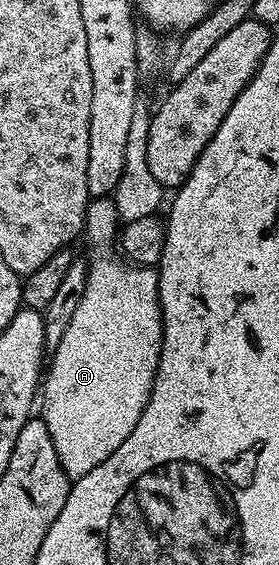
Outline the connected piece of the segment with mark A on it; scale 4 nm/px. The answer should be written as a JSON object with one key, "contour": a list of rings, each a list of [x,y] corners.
{"contour":[[[98,256],[88,264],[88,282],[72,322],[60,338],[60,346],[48,360],[48,371],[40,388],[41,420],[52,434],[56,458],[71,481],[79,480],[88,470],[96,470],[118,449],[120,442],[136,430],[140,414],[154,389],[162,349],[162,307],[158,304],[158,274],[154,268],[131,266],[121,259]]]}

